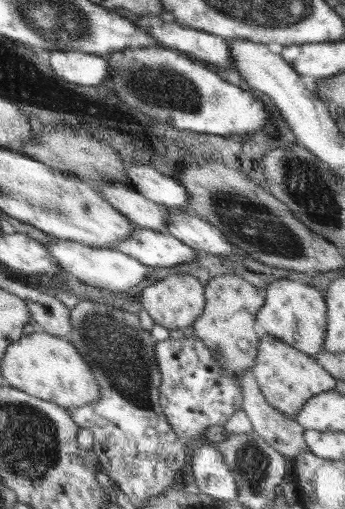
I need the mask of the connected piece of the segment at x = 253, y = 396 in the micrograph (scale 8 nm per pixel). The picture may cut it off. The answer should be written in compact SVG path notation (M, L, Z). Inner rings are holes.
M252 369L245 371L245 373L239 377L239 384L242 388L242 410L246 412L251 421L252 428L259 438L263 438L273 450L277 450L277 452L286 457L295 459L299 453L310 451L303 438L305 429L295 418L289 417L287 414L283 414L276 408L269 406L269 403L265 400L263 393L255 381Z

